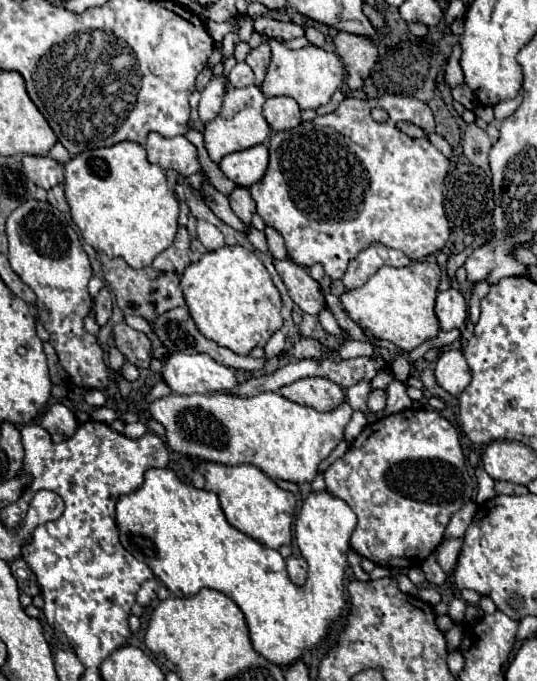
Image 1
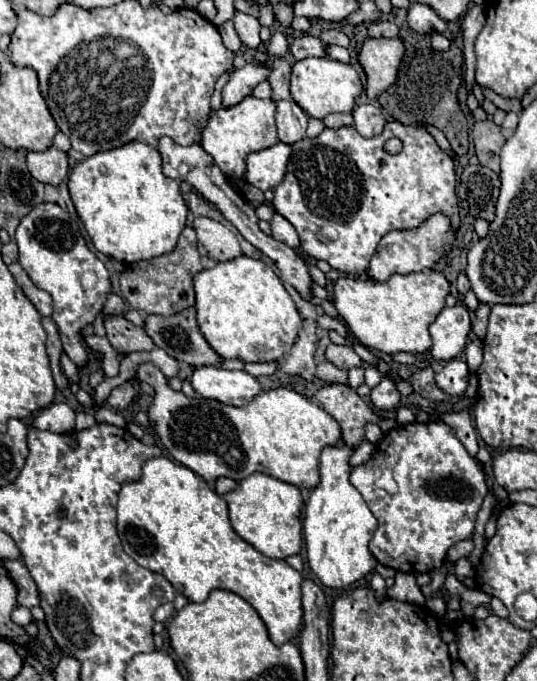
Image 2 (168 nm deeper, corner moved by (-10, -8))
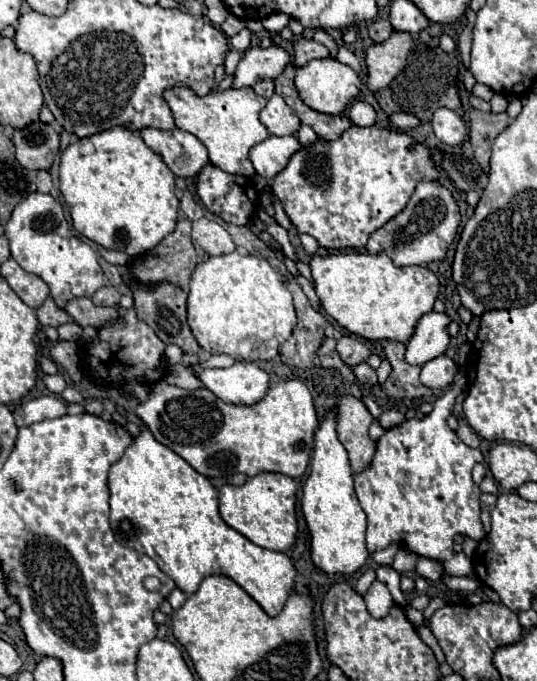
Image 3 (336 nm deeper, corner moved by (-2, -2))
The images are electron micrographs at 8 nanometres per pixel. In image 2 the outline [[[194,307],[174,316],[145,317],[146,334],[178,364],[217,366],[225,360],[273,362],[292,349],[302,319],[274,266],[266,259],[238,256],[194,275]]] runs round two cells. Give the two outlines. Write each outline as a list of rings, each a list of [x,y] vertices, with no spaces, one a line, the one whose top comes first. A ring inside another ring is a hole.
[[[238,256],[194,275],[194,308],[208,344],[225,360],[273,362],[292,349],[302,319],[274,266],[266,259]]]
[[[190,307],[187,310],[182,310],[179,314],[174,316],[163,317],[158,314],[151,314],[145,317],[146,334],[152,338],[157,348],[162,348],[168,355],[177,360],[178,364],[185,364],[193,366],[194,368],[200,366],[217,366],[224,362],[224,359],[220,357],[217,352],[212,349],[212,346],[208,344],[206,338],[200,332],[198,327],[197,312],[194,307]]]

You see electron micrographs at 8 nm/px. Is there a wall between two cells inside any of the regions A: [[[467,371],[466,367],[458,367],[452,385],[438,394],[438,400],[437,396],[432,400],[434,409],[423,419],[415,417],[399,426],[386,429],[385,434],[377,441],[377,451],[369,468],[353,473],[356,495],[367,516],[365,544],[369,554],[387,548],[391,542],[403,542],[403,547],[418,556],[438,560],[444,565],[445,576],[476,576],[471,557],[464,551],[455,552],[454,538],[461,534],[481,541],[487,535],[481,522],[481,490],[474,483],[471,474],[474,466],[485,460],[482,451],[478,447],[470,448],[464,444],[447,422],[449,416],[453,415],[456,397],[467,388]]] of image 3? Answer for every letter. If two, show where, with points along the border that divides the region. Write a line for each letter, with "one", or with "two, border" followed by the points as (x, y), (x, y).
A: one

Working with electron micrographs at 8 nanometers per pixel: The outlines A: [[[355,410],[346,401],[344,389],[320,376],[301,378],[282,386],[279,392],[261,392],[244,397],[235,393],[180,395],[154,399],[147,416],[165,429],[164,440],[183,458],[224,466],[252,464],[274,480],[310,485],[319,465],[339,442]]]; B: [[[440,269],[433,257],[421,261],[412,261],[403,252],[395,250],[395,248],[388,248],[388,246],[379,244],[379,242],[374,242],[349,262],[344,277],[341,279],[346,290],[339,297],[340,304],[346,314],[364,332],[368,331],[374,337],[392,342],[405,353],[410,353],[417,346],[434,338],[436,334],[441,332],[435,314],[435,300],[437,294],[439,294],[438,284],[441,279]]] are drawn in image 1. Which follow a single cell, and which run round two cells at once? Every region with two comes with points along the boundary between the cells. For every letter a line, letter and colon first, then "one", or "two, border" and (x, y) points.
A: two, border (278, 392), (301, 405), (308, 405), (319, 411), (330, 411), (345, 401)
B: two, border (413, 261), (408, 265), (399, 267), (382, 265), (360, 287), (346, 289)

